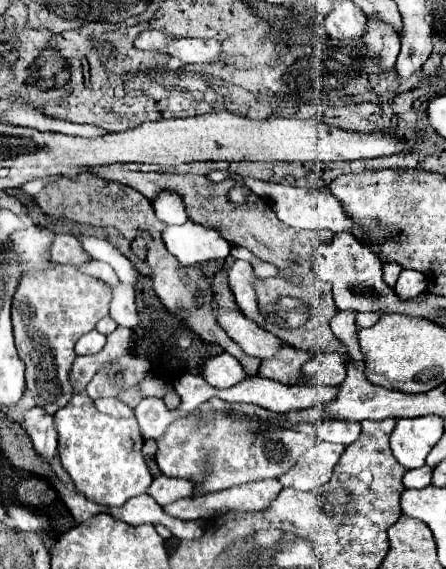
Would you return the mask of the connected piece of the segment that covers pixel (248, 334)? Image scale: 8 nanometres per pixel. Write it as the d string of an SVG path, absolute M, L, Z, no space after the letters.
M215 308L213 310L219 326L251 356L257 358L271 358L281 340L277 336L273 336L271 332L259 328L251 318L243 316L239 310L223 310L223 308Z

